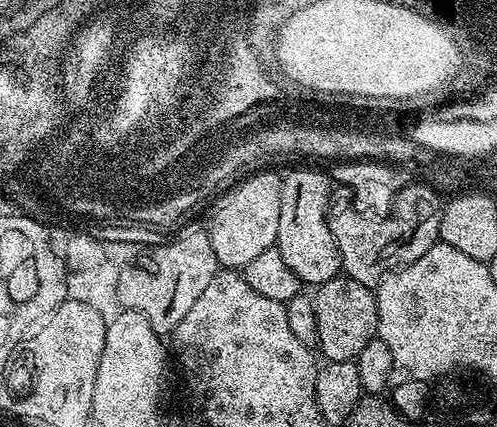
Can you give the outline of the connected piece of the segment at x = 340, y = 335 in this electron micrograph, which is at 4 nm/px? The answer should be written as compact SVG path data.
M341 275L319 286L315 290L312 306L318 323L316 345L319 356L325 362L355 362L362 347L366 347L366 343L370 343L377 336L376 294L369 286L358 283L354 279Z

